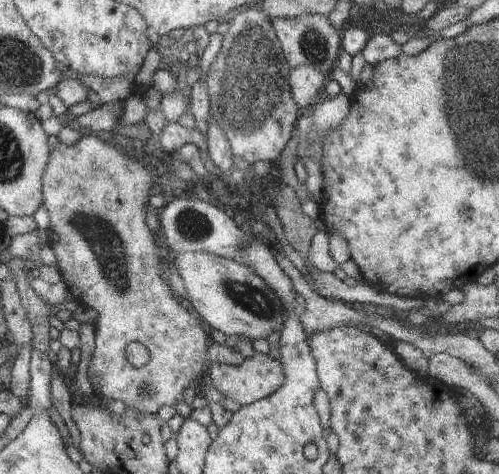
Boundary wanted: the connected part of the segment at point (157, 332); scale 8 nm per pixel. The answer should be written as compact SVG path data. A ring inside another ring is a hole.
M92 134L82 136L75 146L65 146L61 143L54 150L51 149L49 162L42 176L42 204L45 205L50 216L50 229L47 232L49 245L53 248L57 259L56 266L64 278L70 298L77 300L85 308L93 308L97 312L97 318L94 322L95 348L93 348L90 365L88 366L88 378L95 386L95 390L99 392L99 396L95 395L96 398L99 398L102 404L105 404L111 410L137 409L139 413L156 415L157 410L162 406L175 406L177 402L183 401L183 391L187 387L197 386L195 380L201 378L200 376L211 364L211 356L207 352L208 342L211 341L211 338L209 337L209 329L201 318L189 307L187 302L181 301L179 296L161 278L163 272L161 272L161 264L159 264L159 248L157 248L157 244L153 240L155 236L151 236L152 232L149 232L147 223L145 223L147 213L145 208L149 204L148 192L149 187L153 183L151 172L142 165L141 161L131 160L131 158L122 153L121 149L115 148L115 145L113 145L113 142L110 141L110 136ZM131 341L140 342L149 351L149 362L143 368L136 369L125 358L125 347Z

